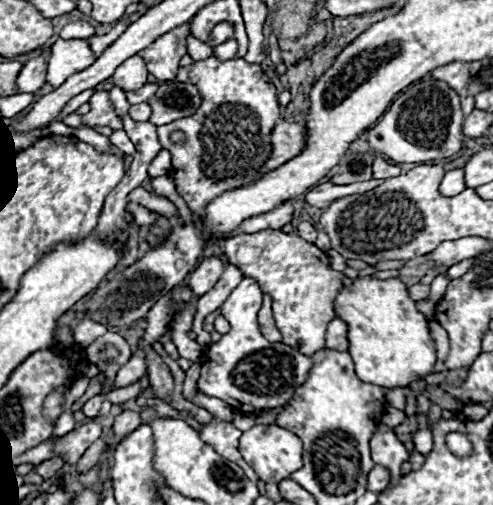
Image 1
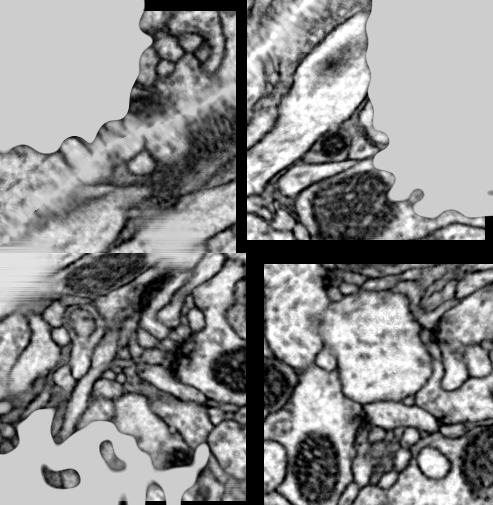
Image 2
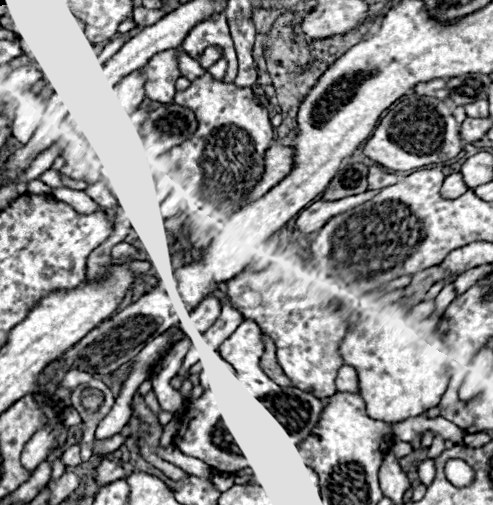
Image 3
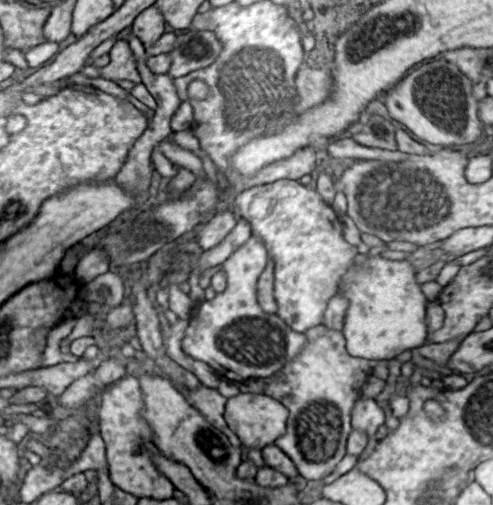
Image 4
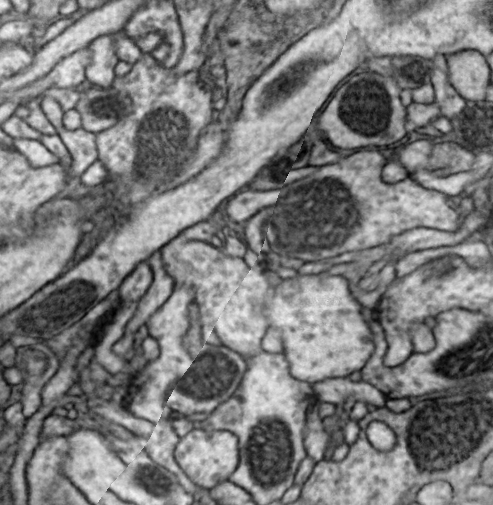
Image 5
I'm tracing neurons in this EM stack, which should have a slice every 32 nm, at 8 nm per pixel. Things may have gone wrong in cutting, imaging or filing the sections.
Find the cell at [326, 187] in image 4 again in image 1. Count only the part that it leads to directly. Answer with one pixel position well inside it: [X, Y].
[307, 231]

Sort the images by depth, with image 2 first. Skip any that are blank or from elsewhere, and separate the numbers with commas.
2, 5, 3, 1, 4

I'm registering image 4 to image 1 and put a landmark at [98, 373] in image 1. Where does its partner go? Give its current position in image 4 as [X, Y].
[87, 314]

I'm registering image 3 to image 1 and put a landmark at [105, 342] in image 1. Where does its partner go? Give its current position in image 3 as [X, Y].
[91, 388]

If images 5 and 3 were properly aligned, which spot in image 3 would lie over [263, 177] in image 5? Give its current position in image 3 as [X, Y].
[331, 186]

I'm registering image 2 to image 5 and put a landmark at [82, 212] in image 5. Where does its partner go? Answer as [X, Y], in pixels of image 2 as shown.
[128, 199]

